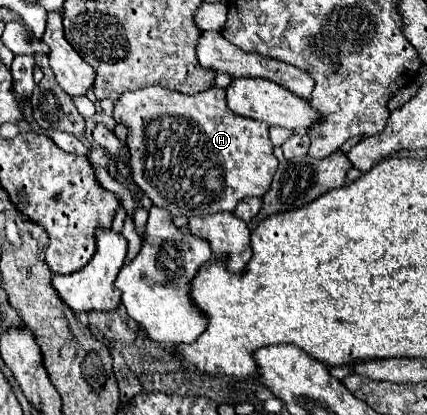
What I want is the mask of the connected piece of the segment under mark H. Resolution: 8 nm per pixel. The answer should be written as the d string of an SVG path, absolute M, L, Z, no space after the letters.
M162 86L126 92L116 100L114 120L128 126L132 180L172 216L232 212L242 198L264 196L278 168L268 126L228 110L222 88L192 96Z

